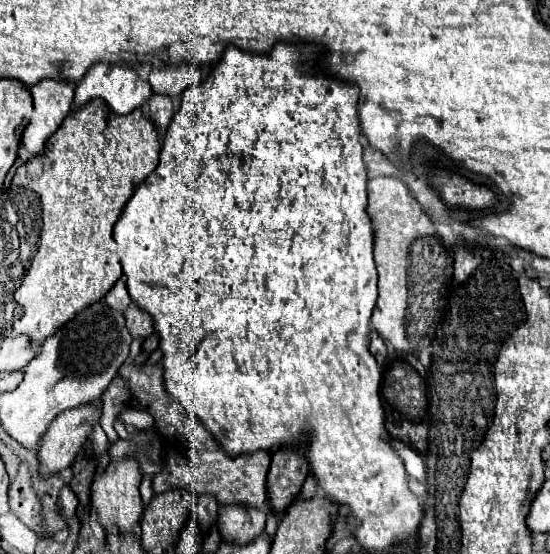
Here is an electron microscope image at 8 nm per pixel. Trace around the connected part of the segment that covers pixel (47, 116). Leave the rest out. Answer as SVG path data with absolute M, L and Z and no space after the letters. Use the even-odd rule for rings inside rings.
M45 79L31 89L33 97L33 117L23 131L21 145L33 155L43 155L47 139L59 131L65 117L73 107L73 83L61 83L53 79Z

